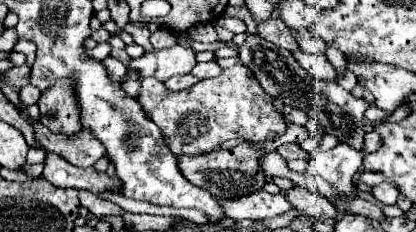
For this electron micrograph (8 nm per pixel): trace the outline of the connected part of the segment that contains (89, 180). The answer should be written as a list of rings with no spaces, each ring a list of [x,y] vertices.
[[[46,152],[44,158],[44,178],[48,182],[52,182],[54,186],[62,186],[62,188],[76,188],[76,190],[88,190],[94,196],[100,196],[102,192],[120,192],[122,190],[122,182],[108,176],[106,172],[100,174],[94,168],[76,168],[72,164],[68,164],[66,160],[62,160],[60,156]]]

